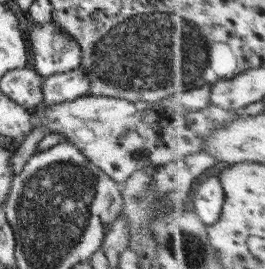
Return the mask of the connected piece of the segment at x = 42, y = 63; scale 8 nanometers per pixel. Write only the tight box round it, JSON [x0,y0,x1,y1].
[29,22,80,78]

